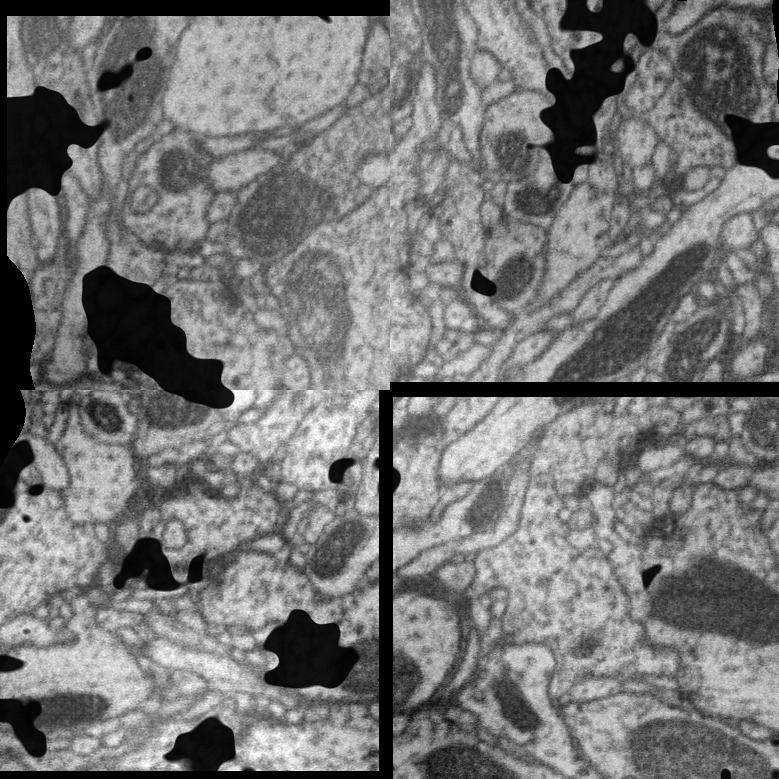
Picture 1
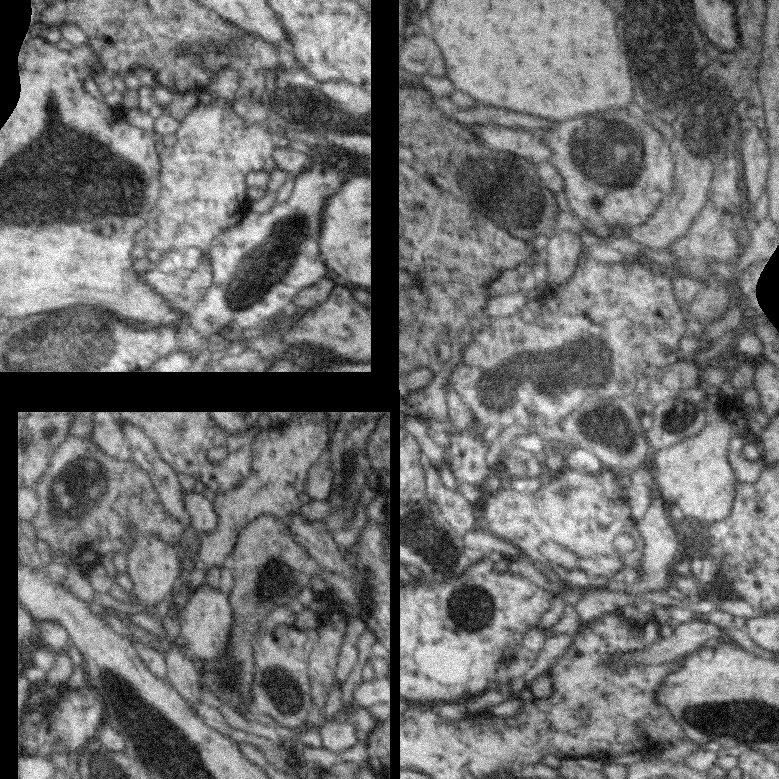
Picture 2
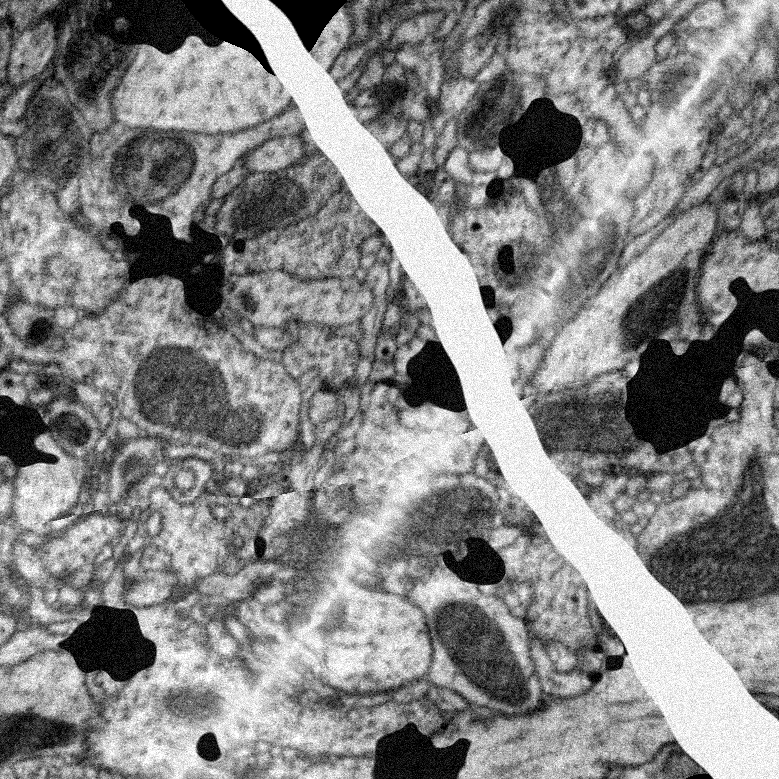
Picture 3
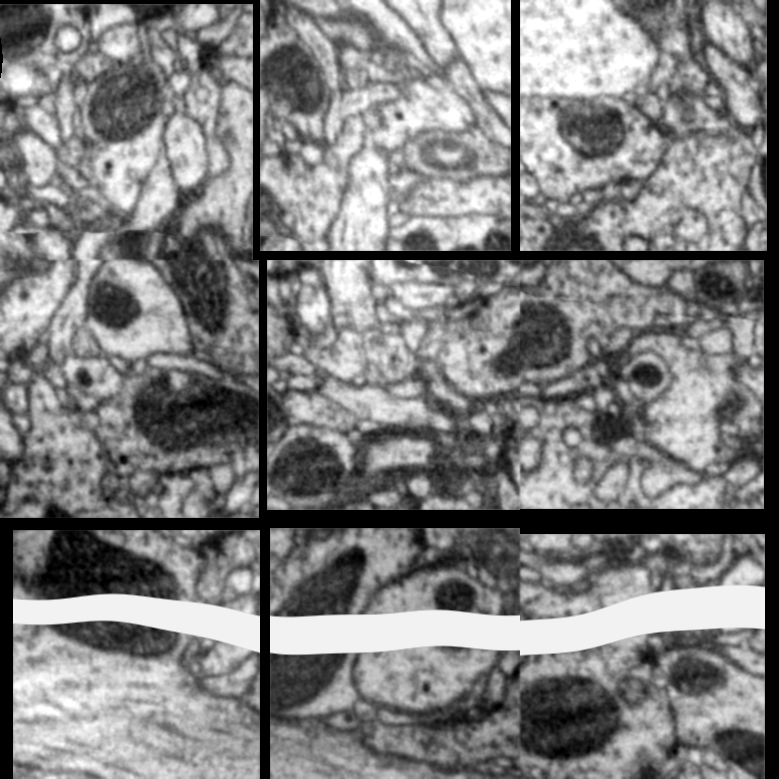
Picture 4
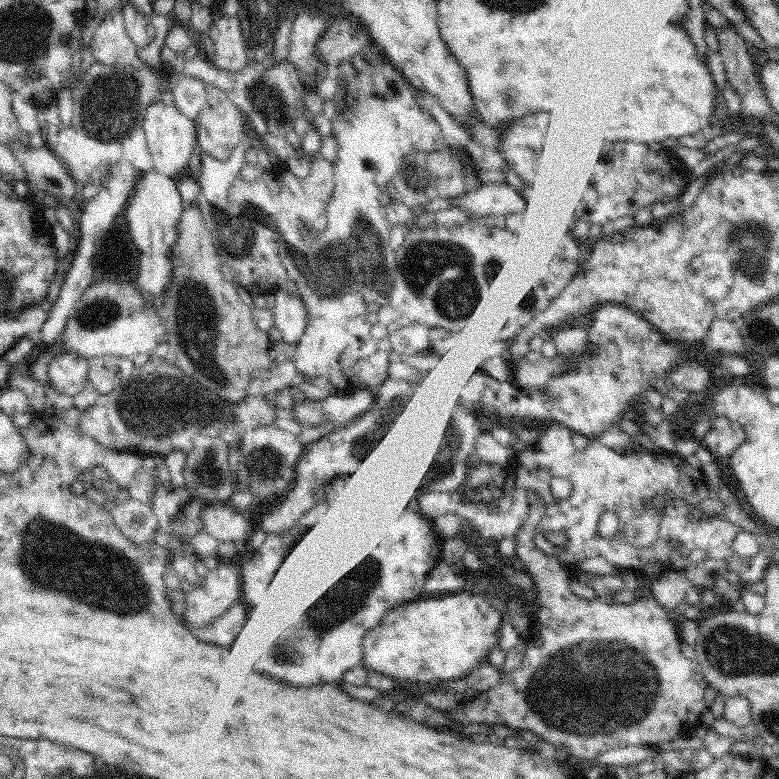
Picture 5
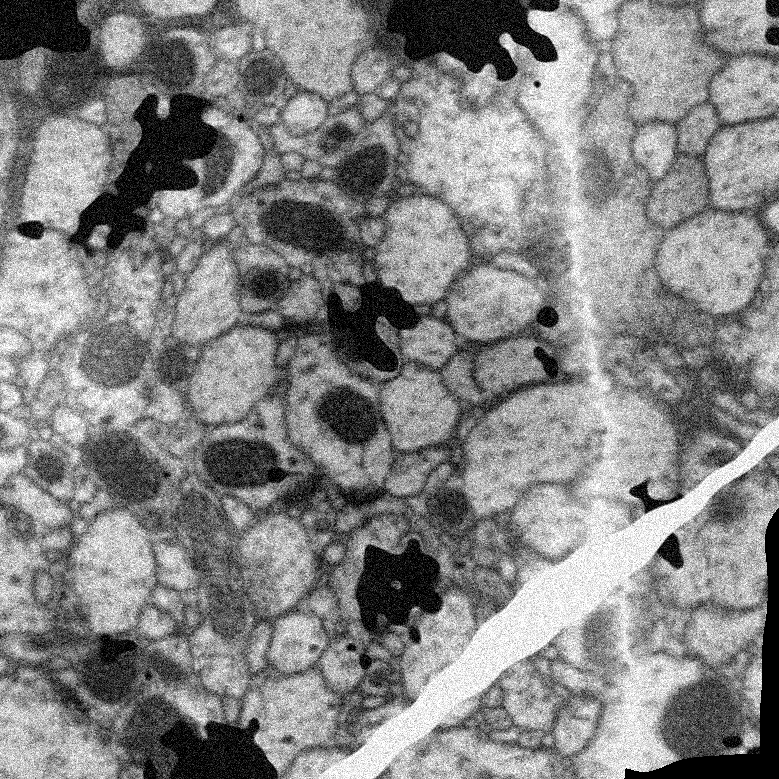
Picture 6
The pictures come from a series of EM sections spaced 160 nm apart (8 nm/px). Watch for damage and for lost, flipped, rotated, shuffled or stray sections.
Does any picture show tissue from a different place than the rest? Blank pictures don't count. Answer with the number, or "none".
6

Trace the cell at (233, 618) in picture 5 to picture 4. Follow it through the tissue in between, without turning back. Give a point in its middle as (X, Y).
(235, 685)

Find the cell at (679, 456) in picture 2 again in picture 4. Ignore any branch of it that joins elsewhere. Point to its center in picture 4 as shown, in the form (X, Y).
(683, 422)

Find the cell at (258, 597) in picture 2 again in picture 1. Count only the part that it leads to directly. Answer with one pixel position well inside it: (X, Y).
(515, 129)

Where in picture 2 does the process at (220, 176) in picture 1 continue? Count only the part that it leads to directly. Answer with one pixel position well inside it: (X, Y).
(532, 149)

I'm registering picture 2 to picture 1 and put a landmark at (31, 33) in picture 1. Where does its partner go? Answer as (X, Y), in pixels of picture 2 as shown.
(763, 17)

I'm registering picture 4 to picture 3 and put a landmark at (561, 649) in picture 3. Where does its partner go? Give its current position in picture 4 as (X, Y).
(212, 667)

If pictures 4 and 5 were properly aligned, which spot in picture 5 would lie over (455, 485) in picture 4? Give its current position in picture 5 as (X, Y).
(468, 520)

